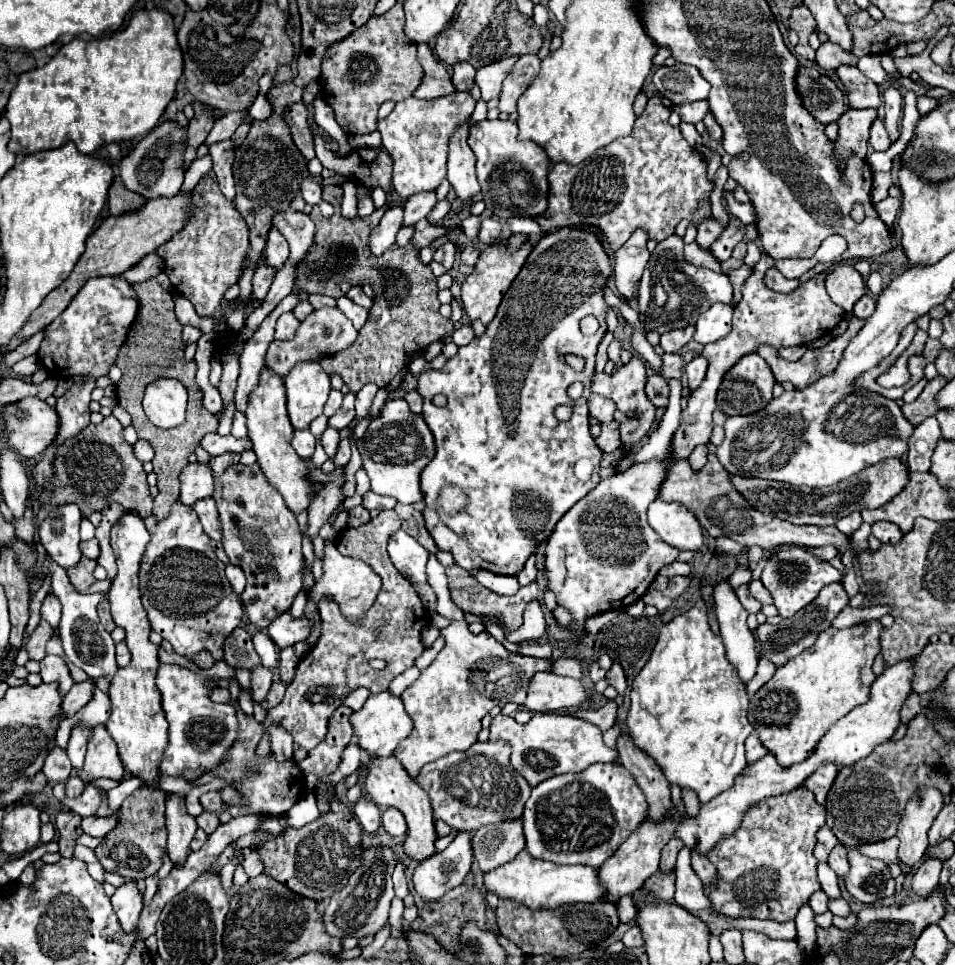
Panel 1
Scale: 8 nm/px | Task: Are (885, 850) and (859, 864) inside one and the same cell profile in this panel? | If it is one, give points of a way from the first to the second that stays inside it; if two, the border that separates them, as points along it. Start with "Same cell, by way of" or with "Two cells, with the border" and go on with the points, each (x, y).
Two cells, with the border (858, 849), (862, 854), (864, 854), (864, 856), (867, 856), (868, 858), (883, 860), (888, 865)

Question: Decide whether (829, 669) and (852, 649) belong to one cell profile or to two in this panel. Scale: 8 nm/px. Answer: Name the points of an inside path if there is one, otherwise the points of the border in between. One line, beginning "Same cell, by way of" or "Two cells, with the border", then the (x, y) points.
Same cell, by way of (841, 659)

